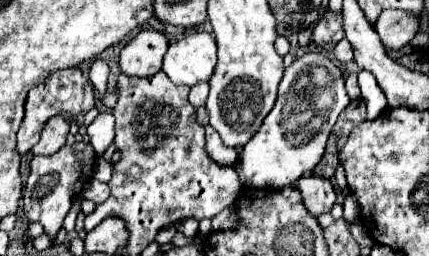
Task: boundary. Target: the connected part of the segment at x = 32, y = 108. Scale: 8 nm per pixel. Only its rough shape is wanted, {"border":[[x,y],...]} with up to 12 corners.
{"border":[[61,69],[33,87],[17,131],[25,155],[53,115],[95,107],[89,79]]}

